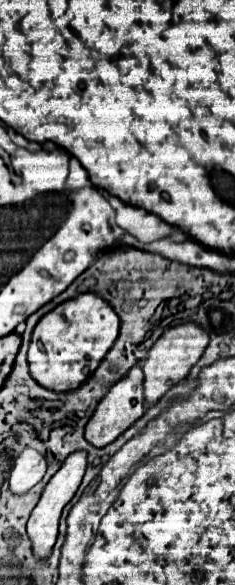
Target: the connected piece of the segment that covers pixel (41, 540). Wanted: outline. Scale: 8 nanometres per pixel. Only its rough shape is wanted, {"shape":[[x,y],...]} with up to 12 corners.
{"shape":[[74,452],[46,484],[28,520],[36,560],[48,560],[64,506],[86,470]]}

